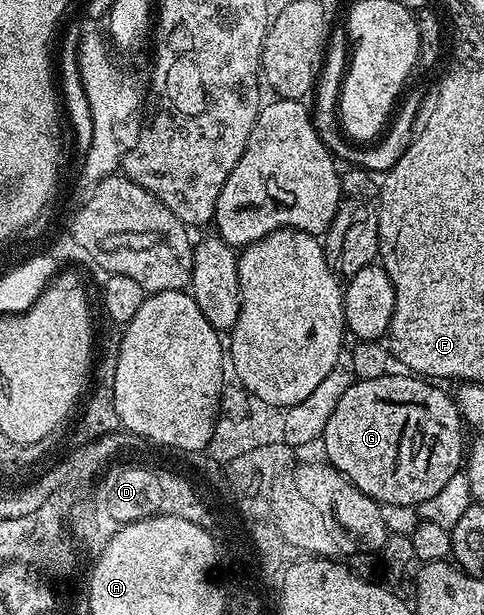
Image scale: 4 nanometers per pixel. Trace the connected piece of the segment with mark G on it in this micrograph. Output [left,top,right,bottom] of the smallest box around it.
[322,374,466,508]

